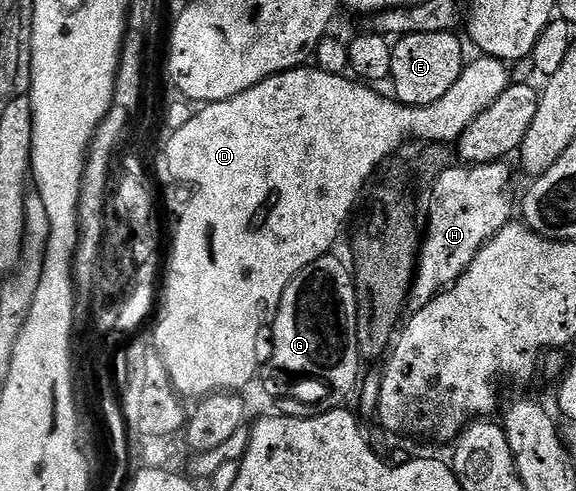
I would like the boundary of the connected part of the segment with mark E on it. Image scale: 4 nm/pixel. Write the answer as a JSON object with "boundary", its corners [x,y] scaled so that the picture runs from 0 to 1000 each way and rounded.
{"boundary":[[[769,63],[698,71],[686,81],[677,169],[688,175],[686,200],[693,208],[703,210],[707,218],[738,218],[753,214],[760,198],[781,189],[781,173],[795,165],[809,134],[806,96],[795,73],[797,69]]]}

